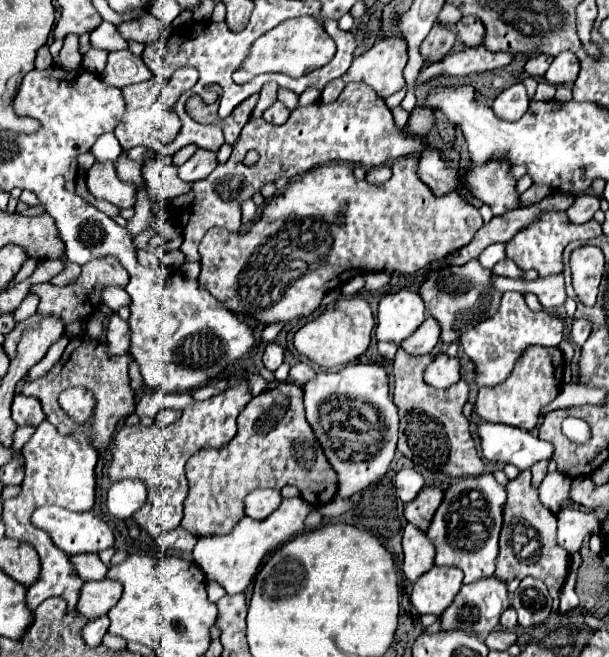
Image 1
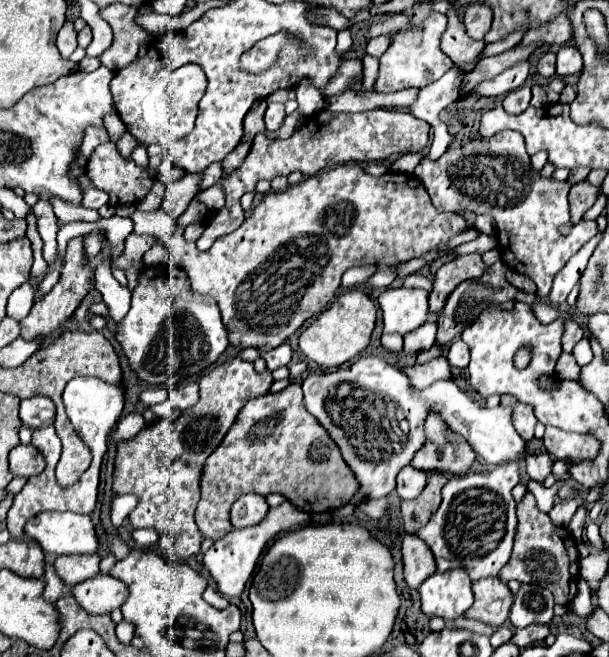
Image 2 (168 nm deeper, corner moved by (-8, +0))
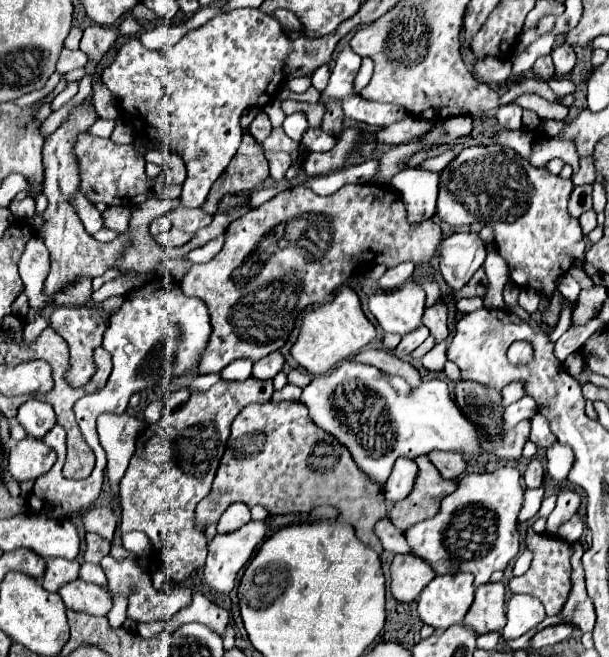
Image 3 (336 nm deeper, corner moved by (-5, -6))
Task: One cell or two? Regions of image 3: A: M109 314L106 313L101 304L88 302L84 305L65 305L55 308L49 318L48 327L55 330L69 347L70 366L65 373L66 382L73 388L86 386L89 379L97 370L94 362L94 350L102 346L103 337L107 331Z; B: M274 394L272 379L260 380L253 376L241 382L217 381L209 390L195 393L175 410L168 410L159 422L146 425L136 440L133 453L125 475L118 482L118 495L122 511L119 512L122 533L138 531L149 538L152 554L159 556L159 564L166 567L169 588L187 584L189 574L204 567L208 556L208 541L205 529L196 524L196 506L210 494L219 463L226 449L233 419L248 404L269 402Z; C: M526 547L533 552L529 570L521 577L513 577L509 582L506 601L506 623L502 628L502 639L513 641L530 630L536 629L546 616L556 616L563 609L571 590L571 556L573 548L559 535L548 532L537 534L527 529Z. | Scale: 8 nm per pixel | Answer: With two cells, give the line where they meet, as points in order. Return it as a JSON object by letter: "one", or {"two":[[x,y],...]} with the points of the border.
{"A":"one","B":"one","C":{"two":[[509,594],[524,593],[534,595],[542,603],[546,615]]}}

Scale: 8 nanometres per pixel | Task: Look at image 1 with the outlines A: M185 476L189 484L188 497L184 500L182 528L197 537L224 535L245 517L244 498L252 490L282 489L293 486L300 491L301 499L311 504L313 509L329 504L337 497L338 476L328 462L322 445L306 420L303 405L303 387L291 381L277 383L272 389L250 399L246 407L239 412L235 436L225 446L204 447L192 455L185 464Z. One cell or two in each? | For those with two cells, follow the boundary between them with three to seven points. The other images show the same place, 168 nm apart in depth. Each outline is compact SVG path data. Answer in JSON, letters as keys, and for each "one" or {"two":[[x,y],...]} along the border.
{"A":"one"}

